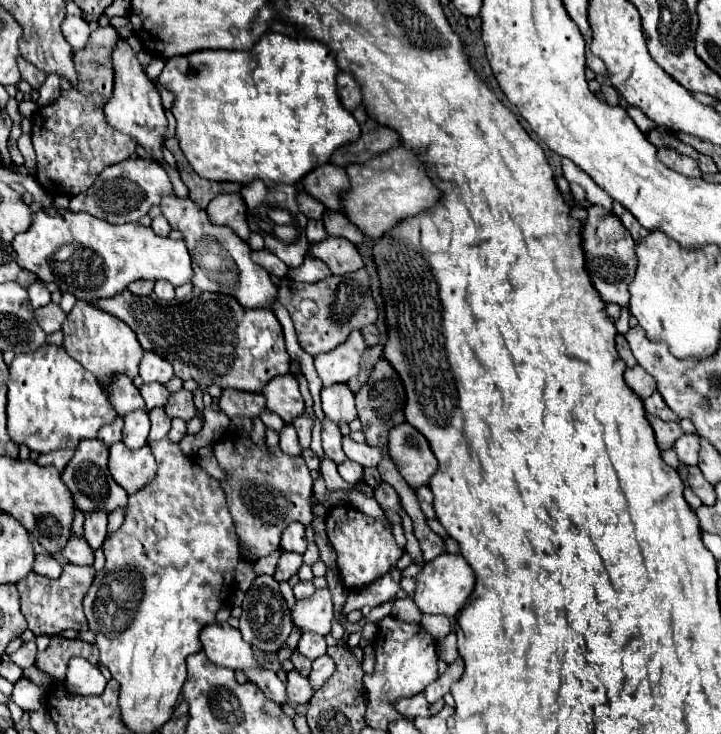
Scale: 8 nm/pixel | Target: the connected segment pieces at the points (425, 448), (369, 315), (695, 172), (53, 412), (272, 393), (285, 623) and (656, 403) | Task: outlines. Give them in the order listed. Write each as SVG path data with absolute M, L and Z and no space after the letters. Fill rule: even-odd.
M407 422L389 432L389 456L411 488L427 484L437 470L429 442Z
M361 268L351 274L329 276L315 284L285 280L285 282L281 282L281 286L277 290L277 300L291 314L301 348L307 354L317 356L317 354L329 352L335 346L339 346L341 342L345 342L345 338L351 334L351 330L361 330L363 326L375 322L377 310L375 310L375 302L373 302L369 288L371 288L369 276L367 276L365 268Z
M657 150L657 156L663 164L667 164L671 170L677 170L685 176L693 176L693 178L699 178L701 176L701 170L697 168L695 160L689 158L689 156L683 156L675 150Z
M45 344L43 348L17 354L9 366L9 394L7 394L7 432L13 442L25 444L29 450L47 454L51 450L69 448L75 450L81 440L97 438L101 426L111 424L117 418L117 412L109 404L107 396L101 392L95 376L87 372L77 360L73 360L61 346Z
M291 374L269 380L267 388L263 388L261 394L267 400L267 410L279 414L283 422L293 422L295 416L301 416L305 412L299 384Z
M257 576L251 584L251 588L245 592L245 600L241 604L243 614L239 618L239 632L245 642L253 644L253 648L259 648L263 652L275 652L281 648L281 644L291 634L291 620L289 620L289 608L279 592L279 582L273 580L273 576Z
M655 392L653 396L649 396L645 400L645 410L651 416L657 416L665 422L679 422L679 416L675 416L675 412L671 412L671 408L667 408L667 404L663 404L663 398L659 396L659 392Z

